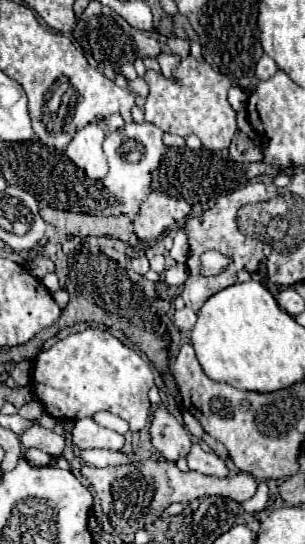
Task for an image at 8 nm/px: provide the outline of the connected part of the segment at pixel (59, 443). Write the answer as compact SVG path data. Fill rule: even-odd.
M31 426L23 436L21 436L21 444L25 448L39 448L43 452L47 452L53 458L61 458L65 448L65 438L59 434L55 434L53 430L47 430L43 426Z

